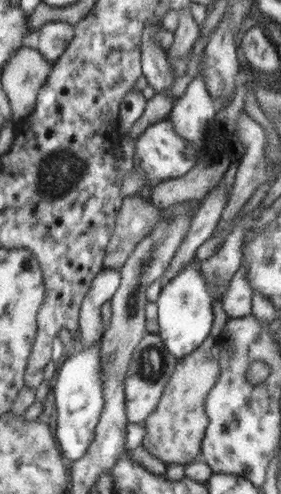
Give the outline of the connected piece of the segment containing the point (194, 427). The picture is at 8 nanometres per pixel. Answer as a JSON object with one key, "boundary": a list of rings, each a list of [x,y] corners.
{"boundary":[[[207,337],[207,345],[203,349],[195,348],[189,356],[179,359],[175,371],[171,373],[167,385],[163,388],[157,406],[147,418],[141,422],[145,427],[145,434],[141,440],[141,447],[161,459],[165,467],[169,464],[185,465],[193,457],[199,455],[199,441],[203,438],[207,415],[205,415],[205,398],[217,376],[221,375],[219,347],[216,338]]]}

